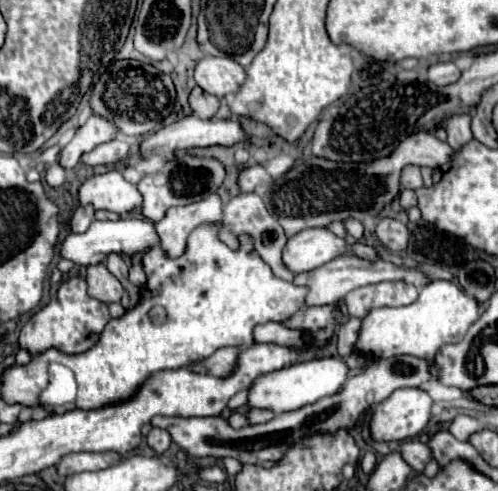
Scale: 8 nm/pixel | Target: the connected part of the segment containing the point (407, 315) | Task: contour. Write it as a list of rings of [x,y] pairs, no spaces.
[[[433,281],[421,289],[415,303],[405,307],[381,307],[371,309],[361,319],[361,331],[355,341],[355,351],[381,359],[397,355],[415,355],[431,361],[435,353],[447,343],[459,343],[471,323],[481,315],[475,299],[463,295],[455,283]]]

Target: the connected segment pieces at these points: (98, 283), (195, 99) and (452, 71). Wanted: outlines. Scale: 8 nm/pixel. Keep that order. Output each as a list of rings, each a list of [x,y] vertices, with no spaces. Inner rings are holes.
[[[105,263],[87,267],[87,285],[89,285],[89,295],[107,305],[121,301],[123,287],[117,281],[117,277],[107,271]]]
[[[195,87],[189,95],[189,105],[199,119],[211,119],[219,109],[219,97],[207,95],[201,87]]]
[[[451,61],[449,63],[437,63],[437,65],[429,67],[429,81],[439,85],[439,87],[455,83],[459,79],[459,75],[461,75],[461,71]]]

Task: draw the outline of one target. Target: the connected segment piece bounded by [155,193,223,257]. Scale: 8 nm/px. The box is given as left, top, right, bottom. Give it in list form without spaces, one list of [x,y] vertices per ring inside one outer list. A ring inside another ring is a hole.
[[[217,193],[189,203],[183,207],[171,207],[167,215],[155,225],[161,237],[161,247],[167,255],[179,257],[187,247],[189,233],[199,227],[199,223],[215,223],[223,217],[223,201]]]

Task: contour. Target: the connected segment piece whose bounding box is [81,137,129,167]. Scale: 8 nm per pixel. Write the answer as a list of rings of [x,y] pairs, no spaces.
[[[123,137],[113,139],[111,143],[103,143],[99,147],[95,147],[93,151],[89,151],[87,155],[81,157],[81,161],[89,167],[97,167],[97,165],[113,165],[117,161],[121,161],[129,151],[129,143],[123,141]]]

